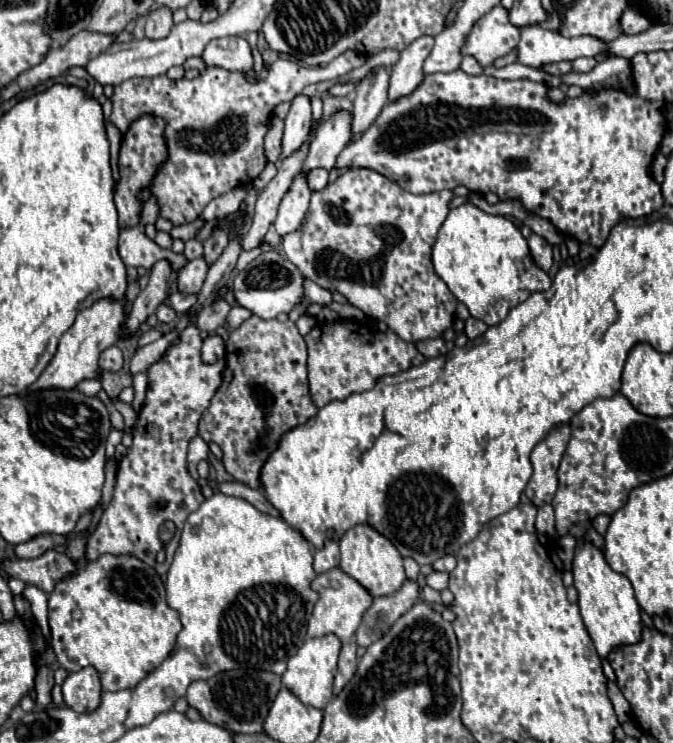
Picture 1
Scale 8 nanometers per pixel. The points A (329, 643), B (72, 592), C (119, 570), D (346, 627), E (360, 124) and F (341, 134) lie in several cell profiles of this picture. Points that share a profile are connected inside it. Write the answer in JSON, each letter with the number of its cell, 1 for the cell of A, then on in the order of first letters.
{"A":1,"B":2,"C":2,"D":3,"E":4,"F":5}

